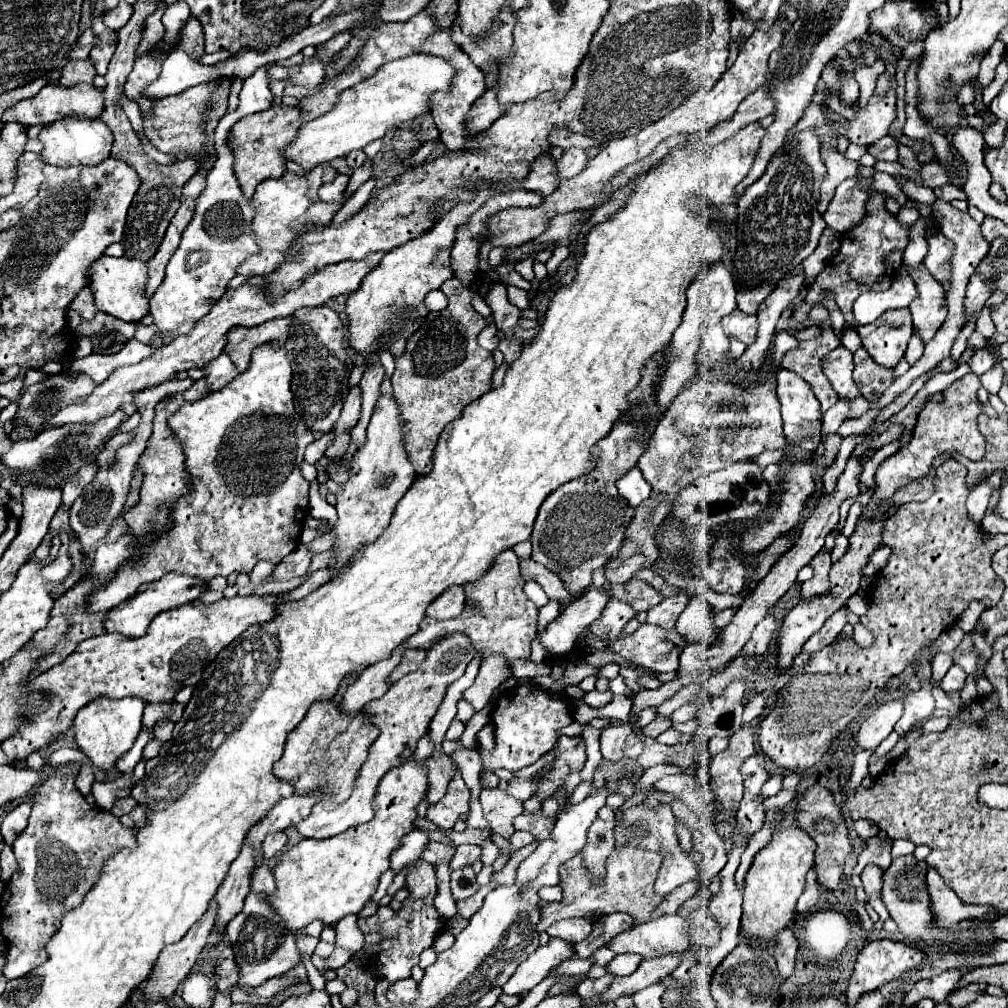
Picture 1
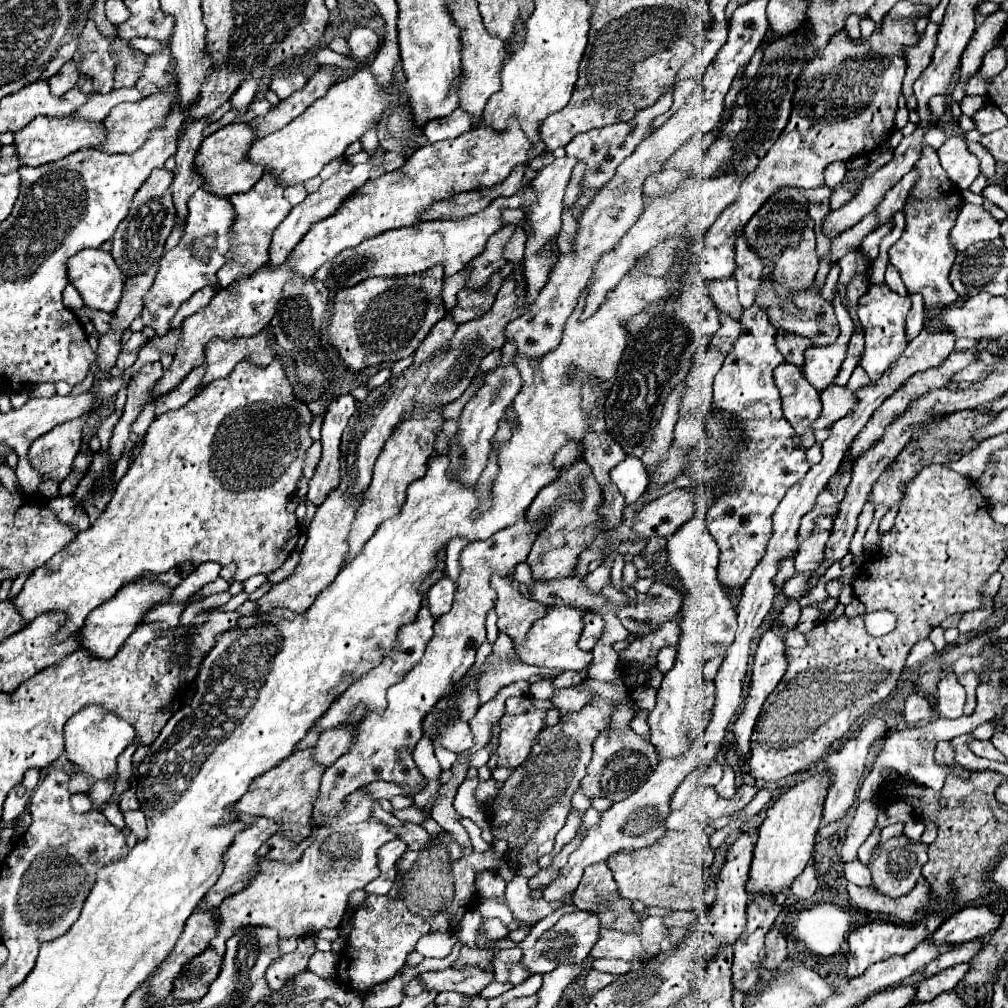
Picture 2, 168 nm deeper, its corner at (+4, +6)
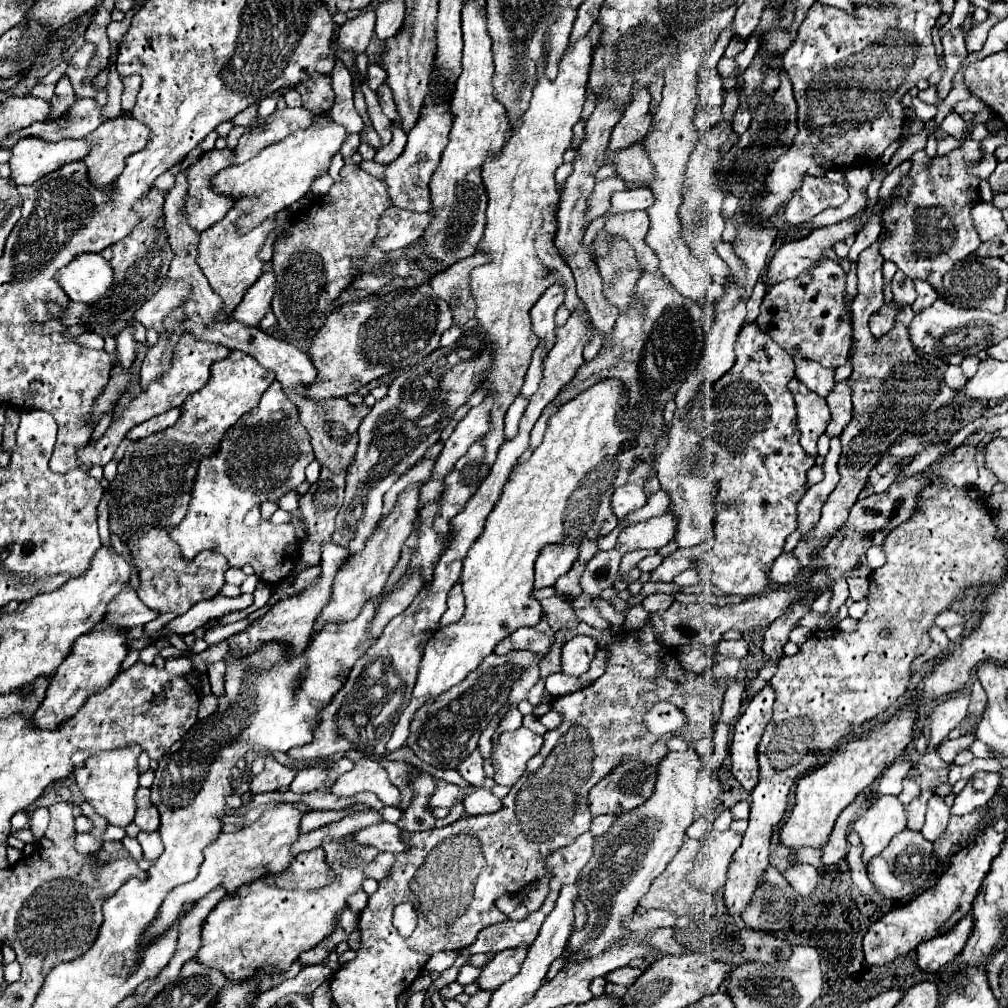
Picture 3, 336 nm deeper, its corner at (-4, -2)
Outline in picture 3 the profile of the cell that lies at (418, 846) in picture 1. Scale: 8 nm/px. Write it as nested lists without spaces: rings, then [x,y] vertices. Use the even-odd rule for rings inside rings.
[[[390,852],[378,854],[378,856],[366,866],[366,878],[374,878],[374,880],[380,882],[382,878],[388,876],[392,864],[394,864],[394,854],[390,854]]]

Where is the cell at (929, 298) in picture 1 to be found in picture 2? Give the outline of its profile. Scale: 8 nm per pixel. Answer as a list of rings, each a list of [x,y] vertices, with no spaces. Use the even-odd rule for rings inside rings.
[[[928,144],[924,146],[920,160],[916,162],[916,168],[920,168],[920,180],[910,190],[906,202],[906,232],[888,250],[888,254],[890,264],[900,270],[908,292],[920,294],[924,298],[924,306],[930,308],[930,304],[946,304],[958,298],[948,280],[950,268],[956,258],[948,232],[956,222],[958,210],[962,208],[962,196],[958,196],[960,190],[948,180],[946,172],[942,170],[936,150]]]

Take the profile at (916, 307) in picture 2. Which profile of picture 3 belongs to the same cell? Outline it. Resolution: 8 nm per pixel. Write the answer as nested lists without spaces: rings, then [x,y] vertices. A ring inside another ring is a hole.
[[[914,280],[914,284],[916,284],[918,298],[916,298],[916,302],[912,304],[912,310],[914,310],[914,312],[920,312],[922,308],[930,306],[930,304],[938,298],[938,292],[934,292],[934,288],[930,288],[930,284],[926,284],[926,280]]]

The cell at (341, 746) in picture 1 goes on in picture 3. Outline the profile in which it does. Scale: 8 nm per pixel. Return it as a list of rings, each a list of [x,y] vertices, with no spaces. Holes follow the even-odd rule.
[[[280,804],[280,806],[270,806],[260,816],[260,820],[250,828],[244,828],[242,832],[234,832],[234,834],[220,834],[218,840],[204,850],[206,858],[200,866],[198,878],[176,886],[166,896],[158,916],[154,918],[154,924],[146,928],[146,940],[154,940],[154,936],[162,936],[162,932],[168,932],[174,926],[174,922],[184,914],[186,908],[192,908],[202,896],[206,896],[218,886],[226,888],[228,896],[234,896],[234,892],[242,884],[248,884],[250,880],[260,880],[266,878],[268,874],[274,876],[282,874],[292,862],[290,846],[298,840],[300,820],[302,820],[302,812],[298,808],[294,808],[292,804]]]

